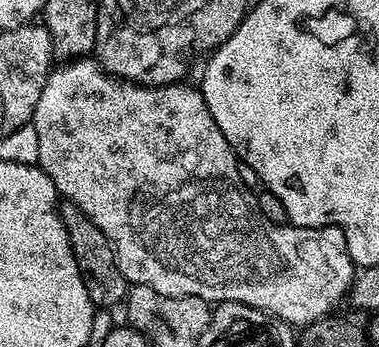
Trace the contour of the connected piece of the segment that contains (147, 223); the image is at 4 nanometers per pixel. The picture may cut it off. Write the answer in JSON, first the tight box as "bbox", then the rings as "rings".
{"bbox":[31,59,355,327],"rings":[[[74,59],[68,63],[58,64],[46,79],[43,91],[39,95],[39,103],[35,103],[33,112],[31,123],[39,137],[37,164],[51,179],[51,183],[55,183],[58,194],[75,207],[79,207],[83,215],[87,215],[87,219],[91,219],[91,223],[95,223],[95,227],[99,227],[99,231],[107,235],[107,239],[113,244],[119,271],[130,286],[142,285],[151,287],[151,291],[159,291],[159,295],[176,298],[198,297],[210,303],[238,301],[270,313],[272,317],[286,321],[294,327],[304,327],[321,317],[330,316],[340,306],[337,304],[346,300],[355,276],[355,266],[347,251],[343,231],[338,225],[324,225],[322,229],[308,229],[288,223],[276,225],[274,221],[263,216],[259,211],[254,190],[249,190],[241,182],[243,169],[239,164],[239,158],[227,143],[223,131],[219,131],[215,119],[211,119],[200,88],[193,86],[192,89],[185,84],[134,85],[131,81],[110,77],[93,59]]]}

